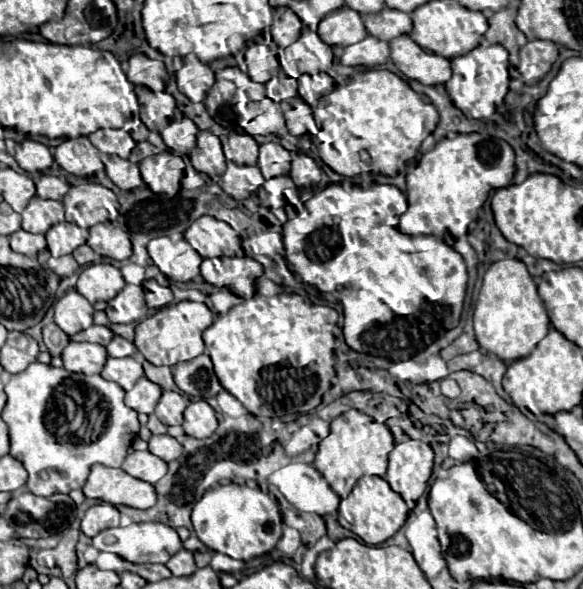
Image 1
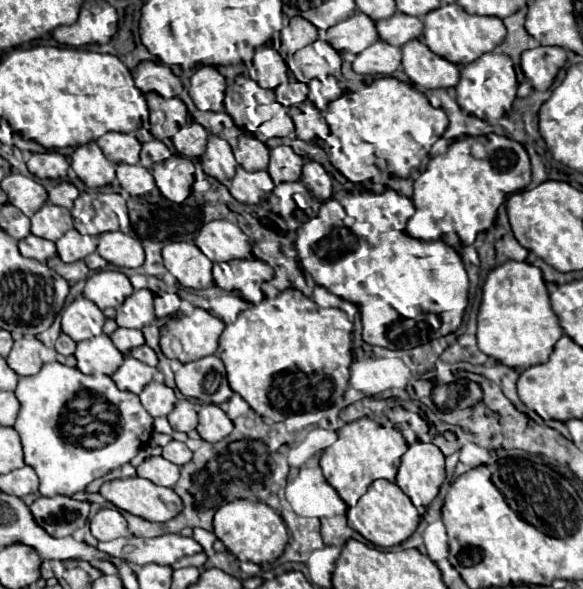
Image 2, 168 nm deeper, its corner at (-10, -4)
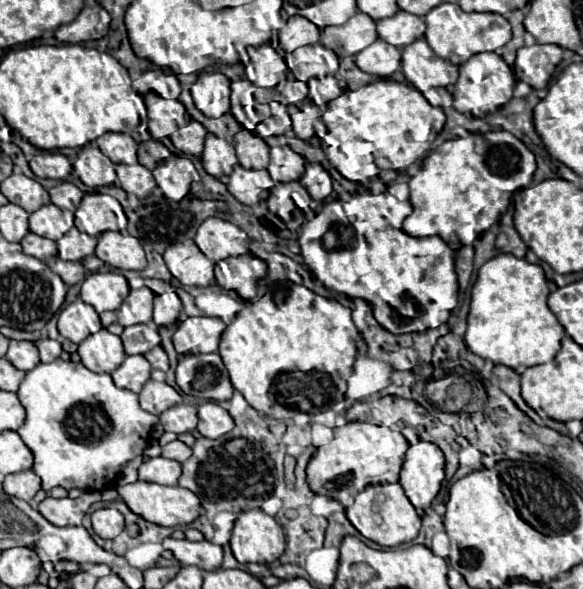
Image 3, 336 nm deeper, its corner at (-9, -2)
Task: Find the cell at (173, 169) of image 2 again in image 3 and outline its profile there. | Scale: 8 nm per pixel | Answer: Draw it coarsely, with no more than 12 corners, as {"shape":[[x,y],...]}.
{"shape":[[172,154],[153,170],[164,196],[175,202],[201,179],[191,160]]}

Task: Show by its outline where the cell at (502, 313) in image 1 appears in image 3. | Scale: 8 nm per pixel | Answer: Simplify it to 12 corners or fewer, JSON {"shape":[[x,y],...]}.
{"shape":[[539,264],[479,268],[467,348],[513,370],[551,362],[565,330]]}

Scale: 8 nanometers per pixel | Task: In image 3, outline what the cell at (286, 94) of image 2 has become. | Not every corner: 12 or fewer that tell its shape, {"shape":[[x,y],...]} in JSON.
{"shape":[[281,80],[273,98],[285,106],[307,97],[307,83]]}

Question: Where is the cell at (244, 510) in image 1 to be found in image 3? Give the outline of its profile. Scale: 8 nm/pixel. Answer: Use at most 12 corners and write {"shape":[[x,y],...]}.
{"shape":[[263,510],[235,522],[231,550],[241,564],[277,562],[283,528]]}

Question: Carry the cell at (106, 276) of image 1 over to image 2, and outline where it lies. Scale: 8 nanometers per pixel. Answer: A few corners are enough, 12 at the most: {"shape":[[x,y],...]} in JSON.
{"shape":[[120,270],[86,280],[84,296],[100,310],[118,308],[134,292]]}

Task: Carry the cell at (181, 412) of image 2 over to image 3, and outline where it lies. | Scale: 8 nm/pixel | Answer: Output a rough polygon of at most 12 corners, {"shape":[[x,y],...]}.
{"shape":[[177,404],[161,414],[167,432],[193,432],[197,408]]}

